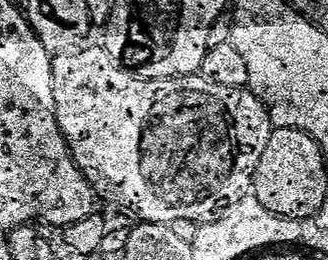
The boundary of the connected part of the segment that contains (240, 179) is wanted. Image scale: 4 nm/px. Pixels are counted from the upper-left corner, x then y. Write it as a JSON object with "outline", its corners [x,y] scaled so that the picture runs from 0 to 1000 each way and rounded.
{"outline":[[[314,177],[280,181],[271,196],[232,196],[244,188],[220,188],[204,204],[183,204],[162,223],[159,235],[159,338],[165,342],[165,435],[171,462],[183,485],[183,508],[195,515],[195,535],[207,546],[207,585],[220,592],[220,612],[232,627],[232,646],[256,669],[256,685],[268,692],[284,738],[296,754],[305,750],[329,781],[345,781],[354,796],[369,796],[378,812],[393,812],[412,838],[433,858],[506,858],[515,865],[549,865],[537,858],[585,858],[582,865],[607,865],[616,858],[646,858],[686,804],[713,792],[716,781],[735,781],[741,765],[759,762],[762,738],[774,719],[780,654],[787,650],[787,619],[799,619],[799,588],[811,573],[811,542],[823,542],[832,512],[829,454],[817,446],[817,423],[805,415],[802,388],[787,377],[762,342],[729,335],[726,342],[689,342],[689,327],[652,327],[640,312],[613,304],[607,285],[555,288],[546,304],[433,304],[424,285],[405,281],[387,265],[372,265],[366,246],[351,242],[345,227],[332,227],[326,192]]]}

